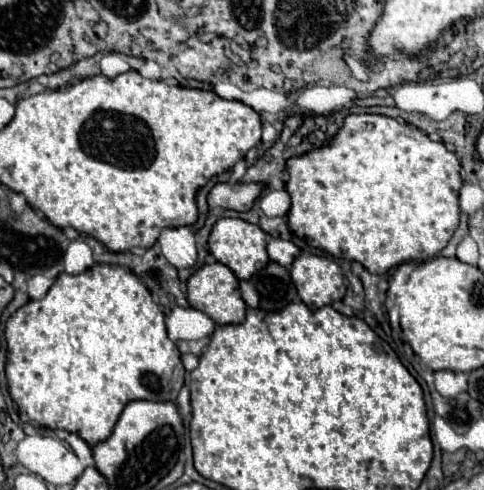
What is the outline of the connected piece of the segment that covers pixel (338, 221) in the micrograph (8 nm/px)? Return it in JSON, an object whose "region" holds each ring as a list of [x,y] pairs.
{"region":[[[350,114],[334,142],[286,160],[286,192],[292,202],[288,226],[300,240],[334,258],[360,262],[370,274],[386,274],[402,262],[428,260],[446,248],[460,218],[460,170],[454,152],[444,142],[432,142],[426,132],[388,116]]]}

